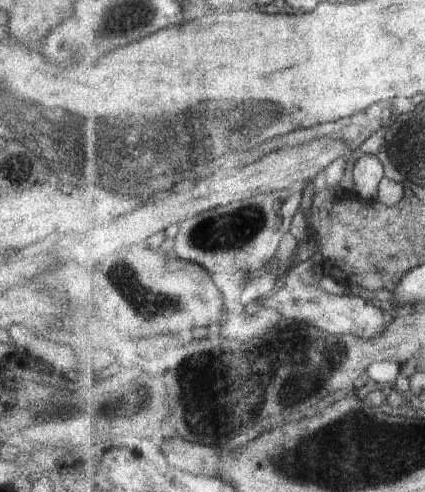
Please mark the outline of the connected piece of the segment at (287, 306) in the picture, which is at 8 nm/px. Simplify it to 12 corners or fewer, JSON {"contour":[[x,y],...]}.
{"contour":[[317,256],[290,268],[282,288],[255,307],[277,309],[332,334],[367,341],[385,313],[321,287]]}

